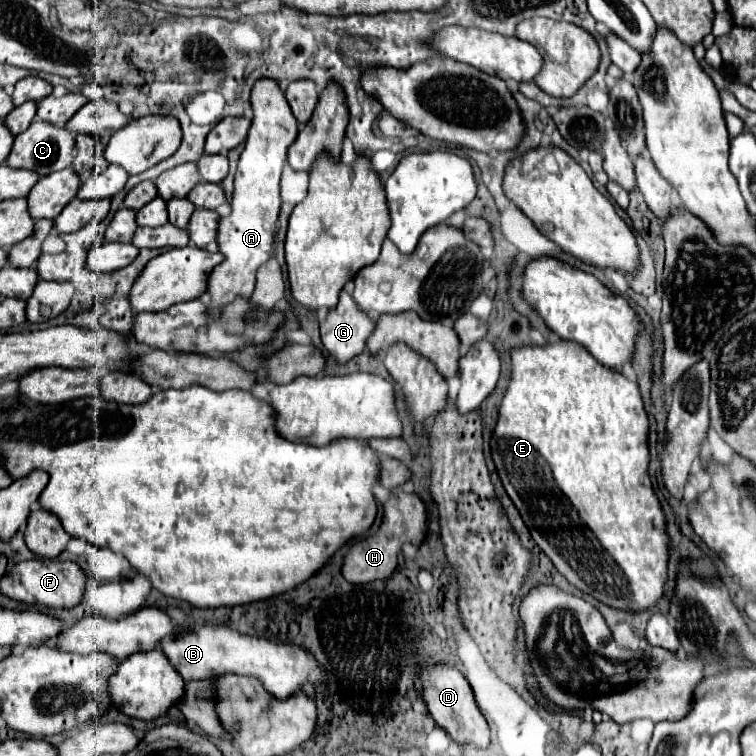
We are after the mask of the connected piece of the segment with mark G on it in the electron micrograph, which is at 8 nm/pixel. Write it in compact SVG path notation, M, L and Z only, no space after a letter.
M343 291L337 307L331 309L321 323L323 347L337 363L347 363L363 353L365 341L369 333L373 333L373 325L375 321L357 307L347 291Z

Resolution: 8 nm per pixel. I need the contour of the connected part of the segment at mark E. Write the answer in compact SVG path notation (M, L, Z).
M557 341L511 349L511 377L489 441L501 483L557 571L597 601L625 611L655 605L667 579L665 515L647 475L647 429L637 383L595 361L579 343Z

